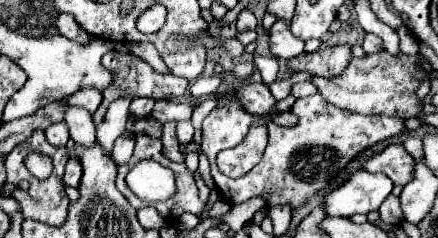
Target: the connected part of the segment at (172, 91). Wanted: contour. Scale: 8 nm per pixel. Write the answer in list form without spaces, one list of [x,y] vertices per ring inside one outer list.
[[[115,50],[107,52],[101,58],[101,64],[105,66],[105,70],[113,70],[115,74],[114,84],[107,88],[103,92],[103,99],[96,112],[93,114],[93,122],[95,126],[98,126],[105,117],[105,112],[113,100],[119,98],[119,96],[125,96],[125,94],[133,94],[133,98],[139,98],[139,96],[147,96],[147,98],[153,98],[153,100],[175,100],[179,96],[185,94],[189,82],[185,78],[177,78],[177,76],[165,76],[165,74],[159,74],[155,72],[147,62],[139,60],[137,56],[133,54],[121,54]]]

